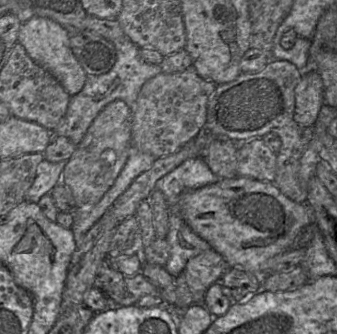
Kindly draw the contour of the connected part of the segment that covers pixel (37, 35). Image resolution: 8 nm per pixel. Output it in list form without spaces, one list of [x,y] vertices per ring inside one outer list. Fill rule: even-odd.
[[[32,17],[22,23],[17,42],[21,44],[27,55],[47,70],[68,94],[76,94],[84,83],[86,74],[74,57],[70,44],[69,33],[55,21],[46,17]]]

